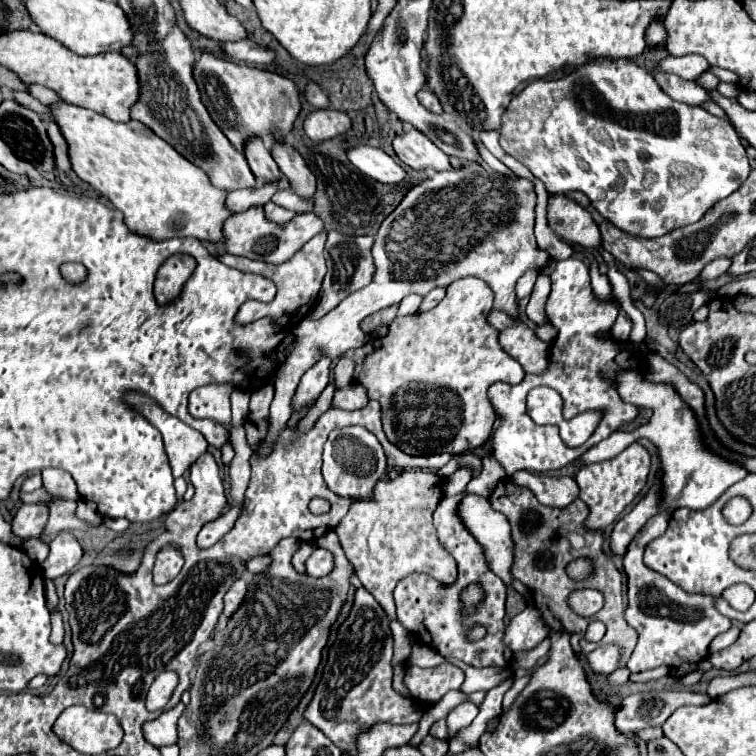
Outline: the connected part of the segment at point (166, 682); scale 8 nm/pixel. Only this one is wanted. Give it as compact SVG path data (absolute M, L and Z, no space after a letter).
M164 671L164 673L152 683L152 687L150 687L150 691L148 691L148 697L146 697L146 707L148 707L150 711L162 709L162 707L168 703L170 695L172 695L172 691L174 691L174 687L176 687L176 683L178 683L178 675L176 675L174 671Z

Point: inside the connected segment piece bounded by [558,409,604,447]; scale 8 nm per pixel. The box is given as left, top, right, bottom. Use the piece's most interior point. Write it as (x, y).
(577, 430)

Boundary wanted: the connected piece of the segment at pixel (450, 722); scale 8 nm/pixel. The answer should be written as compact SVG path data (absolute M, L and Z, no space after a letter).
M464 702L456 709L452 709L446 717L446 725L448 725L448 741L452 741L456 737L456 733L464 727L468 727L478 715L478 707L472 702Z

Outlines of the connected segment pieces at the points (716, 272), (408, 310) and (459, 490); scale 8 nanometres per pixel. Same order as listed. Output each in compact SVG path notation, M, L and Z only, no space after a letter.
M716 259L716 261L708 263L708 265L702 269L698 281L704 283L704 281L710 281L710 279L716 279L716 277L724 275L728 267L730 267L730 259Z
M408 295L408 297L404 297L404 299L398 303L398 313L396 313L396 315L398 315L398 317L404 317L404 315L416 313L420 301L422 301L420 295Z
M466 469L458 471L458 473L452 473L450 477L446 477L444 481L444 497L456 497L456 495L462 495L468 481L470 481L472 473L468 473Z

